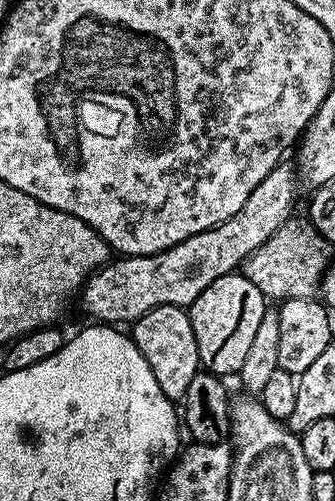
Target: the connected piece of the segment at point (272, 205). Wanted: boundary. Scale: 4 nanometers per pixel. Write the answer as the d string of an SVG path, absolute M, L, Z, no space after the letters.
M287 160L280 162L273 168L273 172L269 172L269 176L265 176L265 180L261 180L261 184L257 184L257 188L253 188L252 195L249 196L249 200L245 200L245 204L241 207L241 212L237 212L237 216L233 216L205 232L197 232L197 236L189 236L189 240L168 250L162 250L159 254L119 256L95 271L83 283L81 291L83 310L91 317L88 319L99 324L123 324L119 322L133 324L141 316L145 316L158 306L189 308L193 304L193 300L197 300L197 296L201 296L201 292L205 292L205 288L209 288L209 284L213 284L213 280L221 280L221 276L236 273L246 262L247 257L253 252L257 252L257 248L261 248L261 244L265 244L265 240L269 240L269 236L273 236L273 232L277 232L277 228L281 228L281 224L288 222L296 213L295 201L299 198L301 182L297 177L296 167L292 163L290 166L289 162Z

